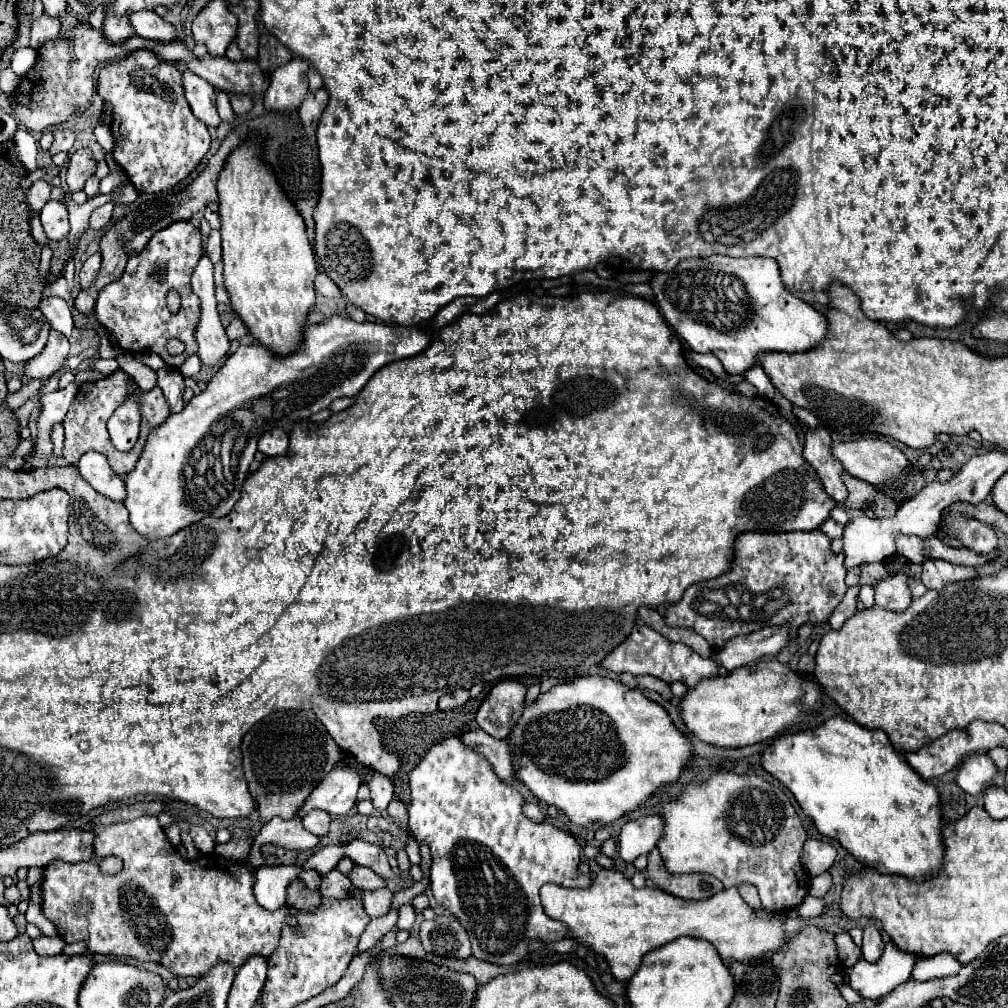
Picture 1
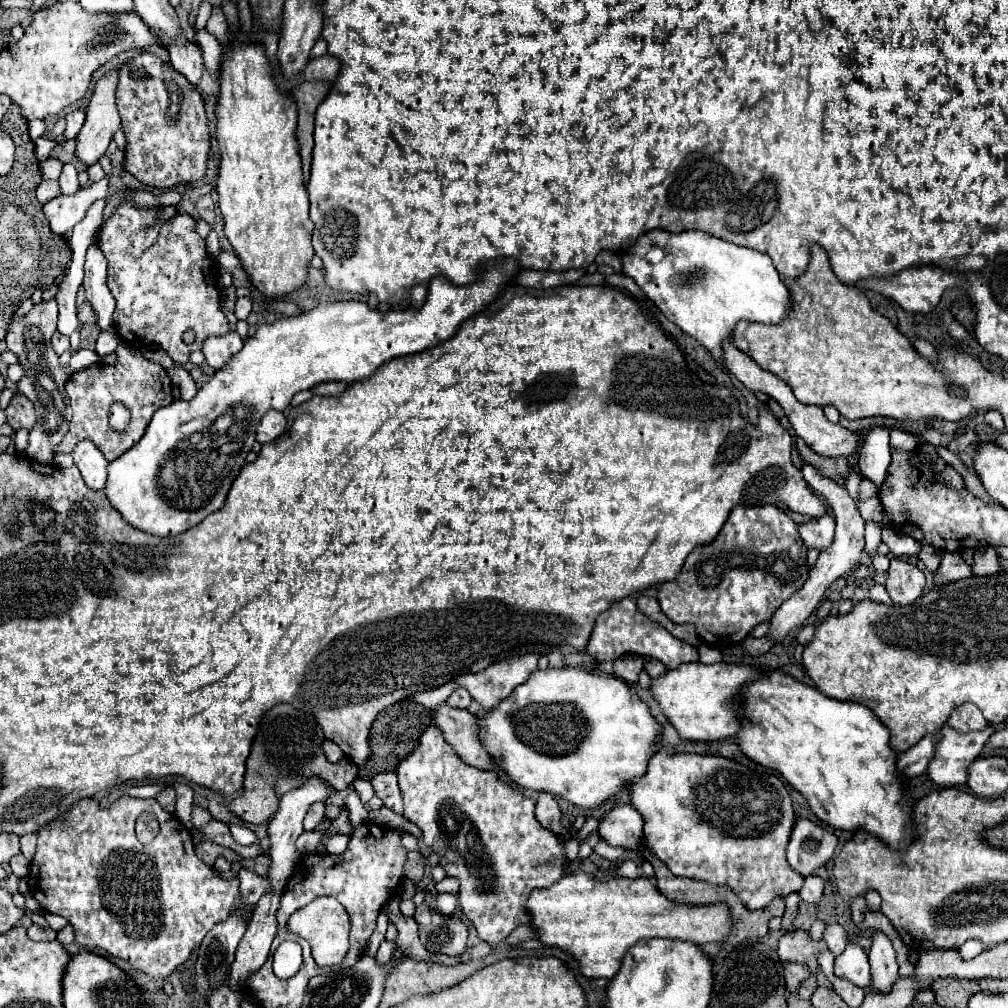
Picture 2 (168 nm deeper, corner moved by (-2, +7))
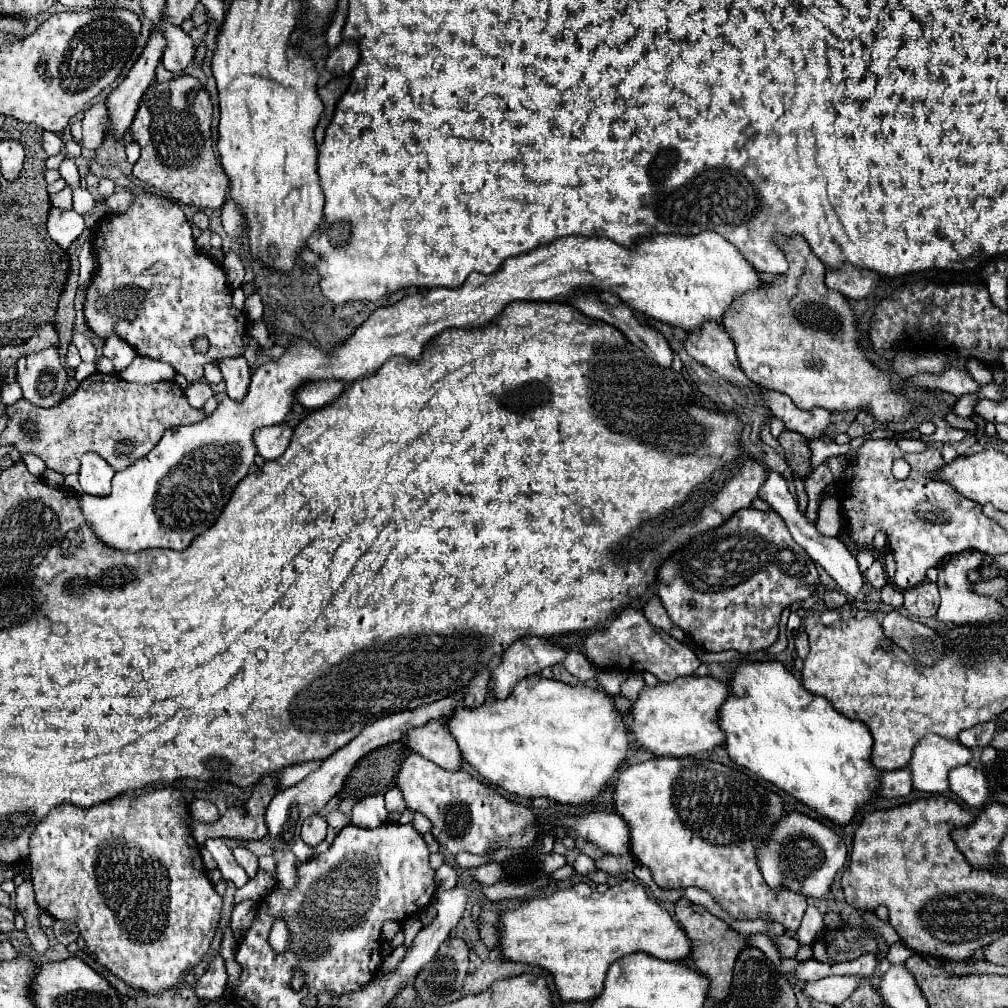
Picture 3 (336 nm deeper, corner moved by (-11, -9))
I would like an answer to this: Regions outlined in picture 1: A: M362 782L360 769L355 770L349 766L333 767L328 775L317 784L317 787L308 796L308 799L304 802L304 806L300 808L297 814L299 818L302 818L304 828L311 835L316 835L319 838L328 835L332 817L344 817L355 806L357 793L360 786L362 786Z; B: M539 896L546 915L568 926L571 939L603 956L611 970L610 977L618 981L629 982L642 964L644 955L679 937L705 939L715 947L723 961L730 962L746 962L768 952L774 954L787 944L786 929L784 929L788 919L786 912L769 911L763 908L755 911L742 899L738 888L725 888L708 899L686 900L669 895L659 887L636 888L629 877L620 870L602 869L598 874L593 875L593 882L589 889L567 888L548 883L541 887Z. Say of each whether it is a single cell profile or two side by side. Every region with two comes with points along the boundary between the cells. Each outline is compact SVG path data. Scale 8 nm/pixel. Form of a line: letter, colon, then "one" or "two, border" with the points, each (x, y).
A: two, border (331, 817), (326, 811), (311, 809), (302, 818)
B: one

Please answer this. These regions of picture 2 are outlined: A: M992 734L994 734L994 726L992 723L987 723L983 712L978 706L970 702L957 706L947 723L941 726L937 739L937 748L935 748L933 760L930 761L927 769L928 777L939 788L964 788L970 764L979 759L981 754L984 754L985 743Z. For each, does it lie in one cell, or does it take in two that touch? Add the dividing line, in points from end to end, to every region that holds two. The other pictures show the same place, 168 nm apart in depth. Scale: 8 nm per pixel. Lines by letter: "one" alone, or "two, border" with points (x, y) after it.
A: two, border (946, 723), (959, 731), (982, 730), (987, 723)

